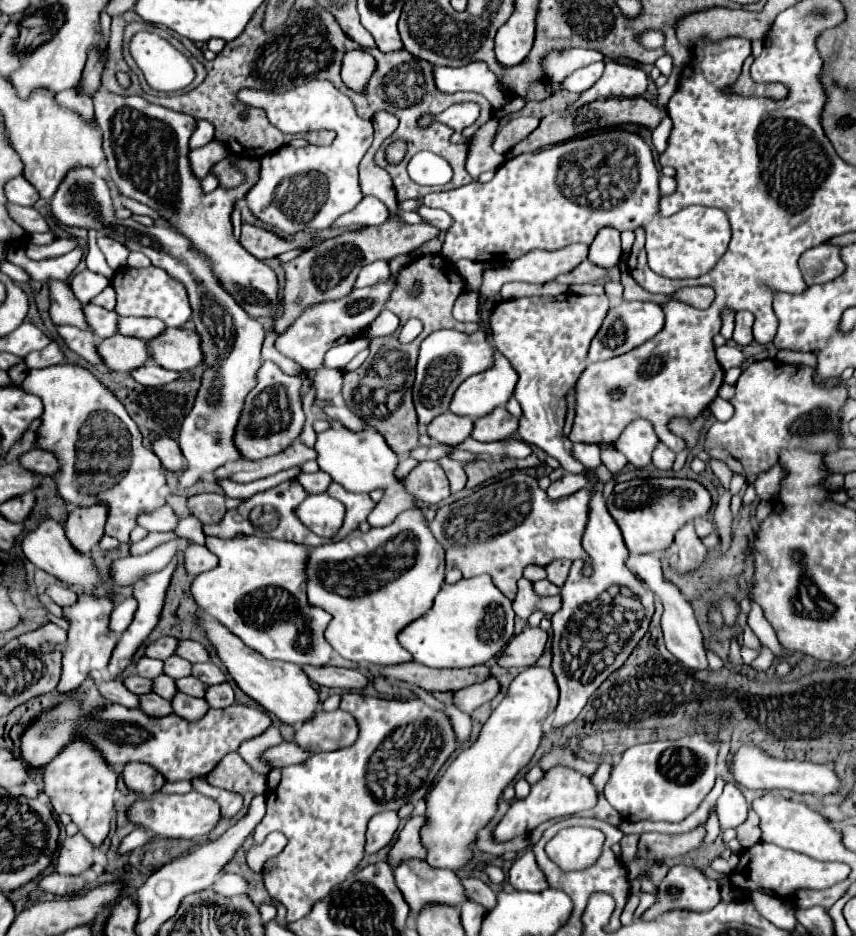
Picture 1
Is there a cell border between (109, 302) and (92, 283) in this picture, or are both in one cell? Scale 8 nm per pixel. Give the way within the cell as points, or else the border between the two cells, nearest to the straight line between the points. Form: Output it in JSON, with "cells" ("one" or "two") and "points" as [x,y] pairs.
{"cells":"two","points":[[91,303],[91,301],[96,296],[99,296],[110,285]]}

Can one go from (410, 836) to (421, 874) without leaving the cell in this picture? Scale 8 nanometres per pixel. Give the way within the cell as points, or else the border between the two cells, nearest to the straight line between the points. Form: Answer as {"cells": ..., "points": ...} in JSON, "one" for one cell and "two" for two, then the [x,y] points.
{"cells":"two","points":[[393,871],[395,871],[395,869],[402,862],[404,862],[404,860],[425,860]]}

